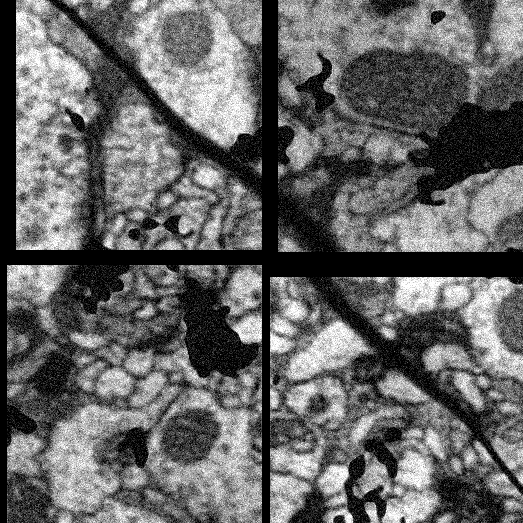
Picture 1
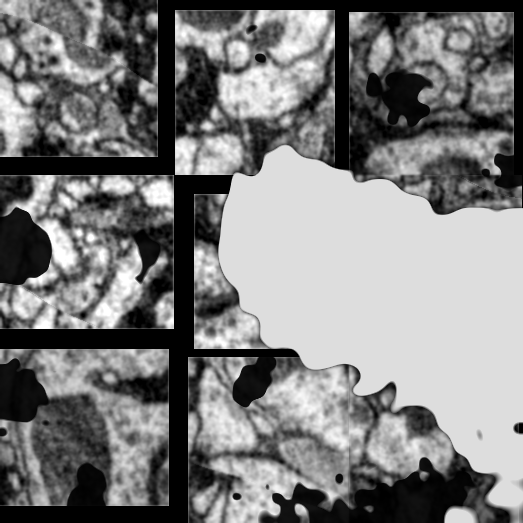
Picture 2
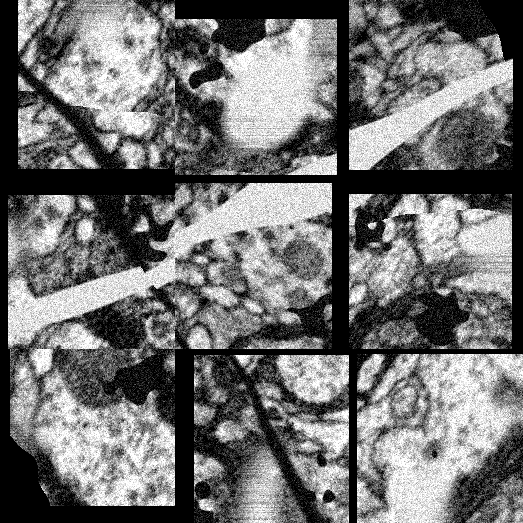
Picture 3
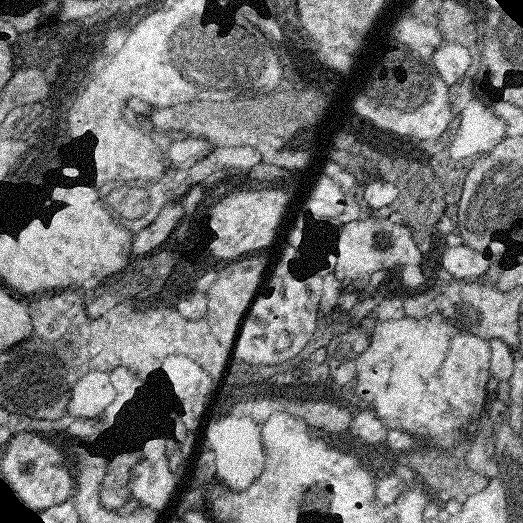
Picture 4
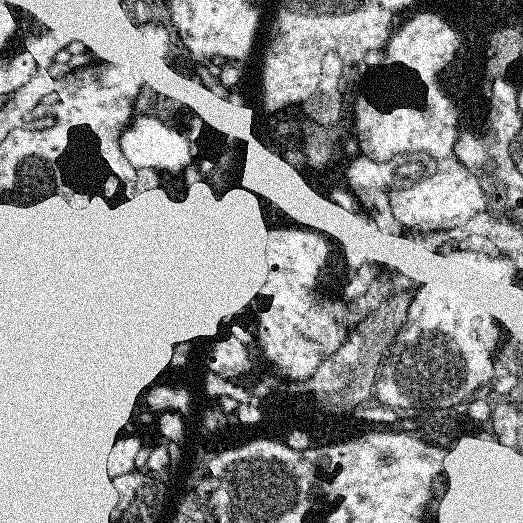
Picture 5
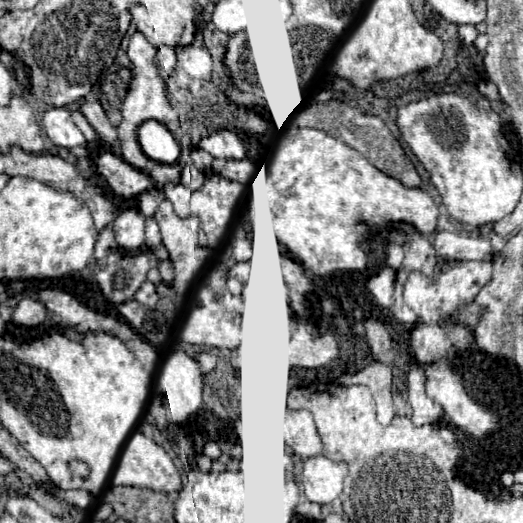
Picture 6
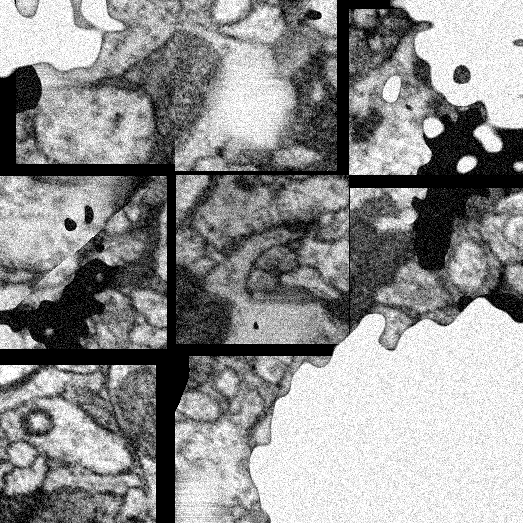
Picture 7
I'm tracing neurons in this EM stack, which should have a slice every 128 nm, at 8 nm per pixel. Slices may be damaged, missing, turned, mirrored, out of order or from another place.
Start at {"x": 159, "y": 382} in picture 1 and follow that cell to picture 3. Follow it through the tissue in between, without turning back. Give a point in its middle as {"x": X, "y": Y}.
{"x": 133, "y": 157}

